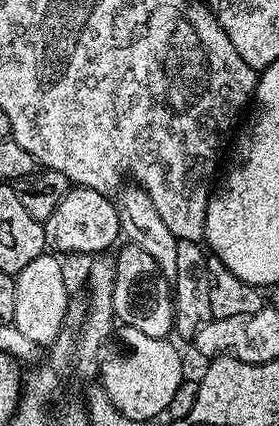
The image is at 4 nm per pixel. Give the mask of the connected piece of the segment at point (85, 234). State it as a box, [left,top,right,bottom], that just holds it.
[44,186,120,254]

